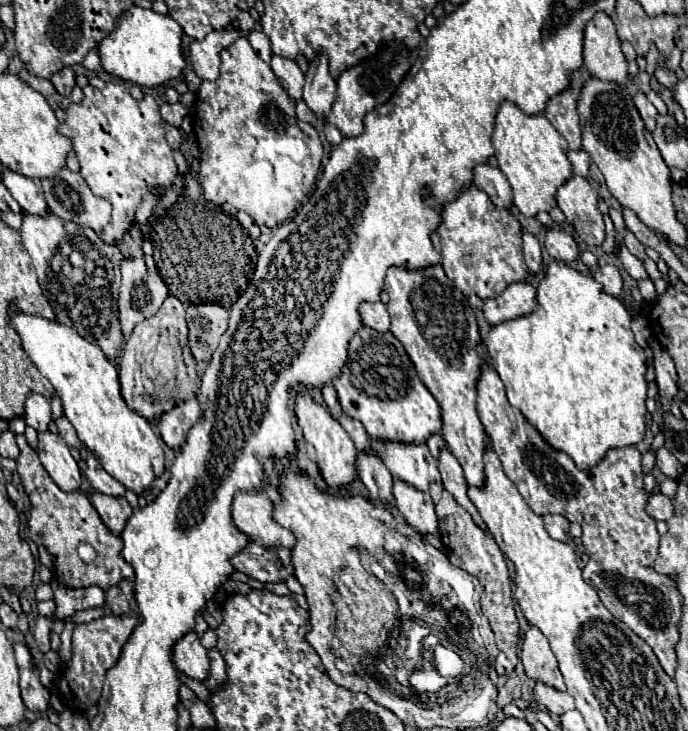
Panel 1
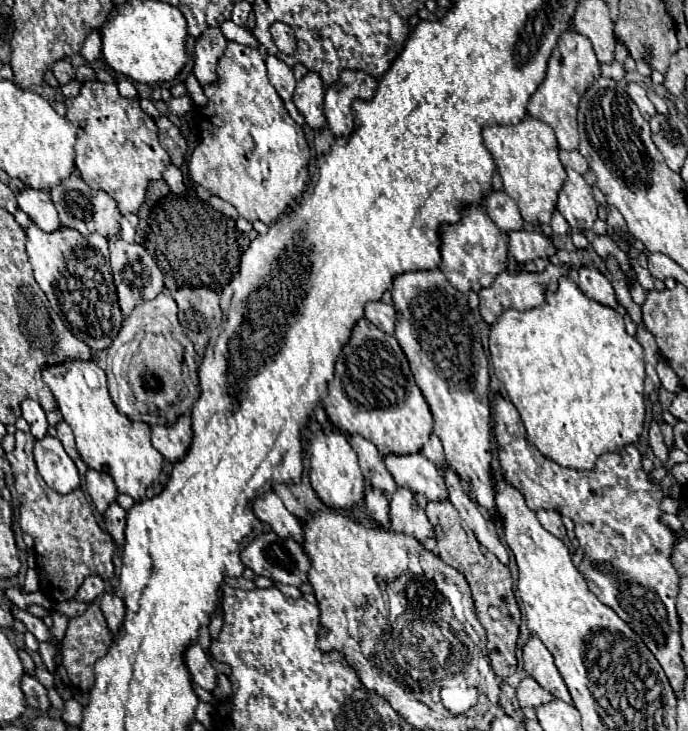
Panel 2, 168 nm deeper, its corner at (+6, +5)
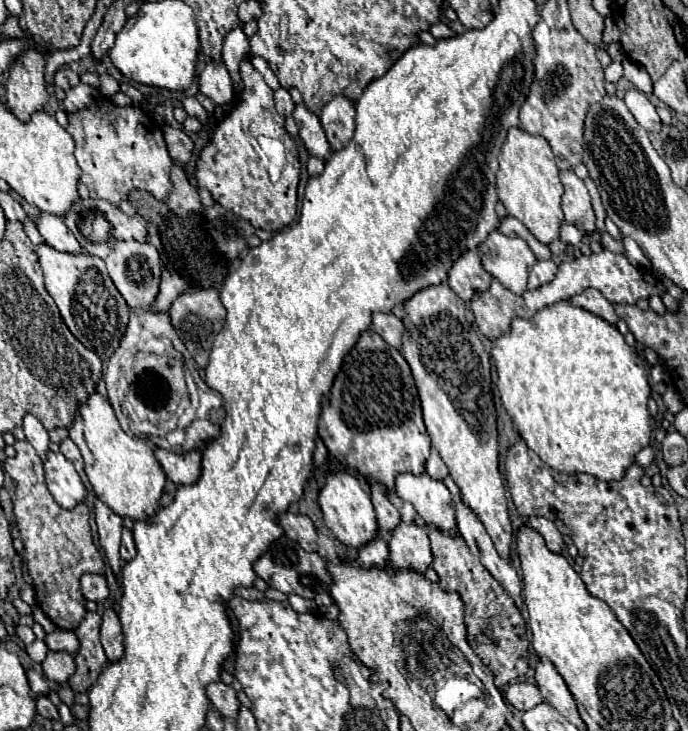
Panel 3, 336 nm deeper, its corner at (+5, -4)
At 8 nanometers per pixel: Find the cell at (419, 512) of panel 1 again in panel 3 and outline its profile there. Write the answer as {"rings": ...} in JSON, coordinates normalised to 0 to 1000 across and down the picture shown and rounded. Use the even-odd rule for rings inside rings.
{"rings":[[[581,717],[564,741],[567,777],[570,780],[602,780],[616,785],[628,774],[622,725],[605,717]]]}

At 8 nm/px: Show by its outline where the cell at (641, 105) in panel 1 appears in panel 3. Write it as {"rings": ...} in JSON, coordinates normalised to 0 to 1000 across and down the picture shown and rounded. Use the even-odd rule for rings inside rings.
{"rings":[[[924,120],[913,123],[910,131],[907,131],[907,140],[910,140],[913,150],[919,153],[919,159],[924,161],[924,167],[933,175],[939,175],[945,181],[953,181],[953,178],[962,175],[962,167],[959,167],[956,156],[953,156],[953,148],[951,148],[951,142],[942,137],[942,131],[936,126],[930,126]]]}

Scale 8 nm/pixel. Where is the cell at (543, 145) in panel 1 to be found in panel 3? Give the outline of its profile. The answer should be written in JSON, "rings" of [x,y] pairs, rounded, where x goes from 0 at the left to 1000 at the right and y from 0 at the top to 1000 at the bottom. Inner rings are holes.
{"rings":[[[741,175],[724,222],[727,233],[721,238],[721,263],[738,295],[753,298],[788,334],[811,328],[814,309],[820,304],[820,293],[814,285],[820,257],[811,244],[811,227],[797,194],[788,186],[765,183],[759,175]]]}

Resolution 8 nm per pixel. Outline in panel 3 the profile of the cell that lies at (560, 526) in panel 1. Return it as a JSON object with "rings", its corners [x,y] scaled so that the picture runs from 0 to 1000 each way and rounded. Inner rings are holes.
{"rings":[[[770,706],[765,711],[765,717],[770,722],[776,722],[791,736],[791,741],[794,741],[794,747],[797,747],[799,755],[805,755],[805,758],[814,758],[817,755],[820,739],[817,739],[817,731],[811,728],[811,722],[805,720],[805,714],[799,714],[794,709],[785,709],[785,706]]]}

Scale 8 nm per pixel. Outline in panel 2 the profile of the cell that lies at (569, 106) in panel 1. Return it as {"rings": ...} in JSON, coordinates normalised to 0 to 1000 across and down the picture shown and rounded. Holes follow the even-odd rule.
{"rings":[[[833,40],[818,45],[813,59],[804,67],[804,75],[798,81],[795,105],[781,119],[781,124],[772,130],[766,155],[798,174],[804,174],[813,201],[821,207],[833,207],[842,201],[842,185],[839,185],[839,144],[844,135],[844,127],[856,122],[856,116],[871,105],[871,83],[865,81],[862,64],[853,51],[836,45]]]}

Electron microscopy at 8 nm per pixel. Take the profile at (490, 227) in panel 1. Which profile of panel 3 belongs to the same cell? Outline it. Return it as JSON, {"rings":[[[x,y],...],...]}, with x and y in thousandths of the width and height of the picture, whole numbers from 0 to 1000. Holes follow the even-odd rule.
{"rings":[[[695,342],[677,345],[672,353],[666,353],[651,372],[651,389],[654,394],[674,410],[683,413],[695,408],[701,399],[709,397],[715,380],[701,369],[701,358],[695,353]]]}

